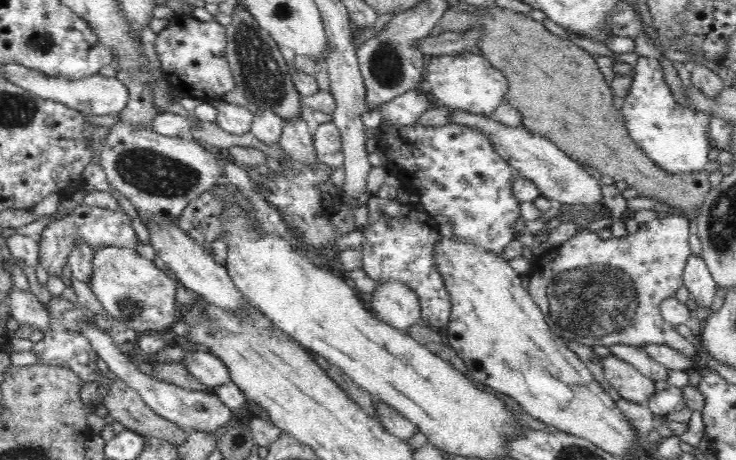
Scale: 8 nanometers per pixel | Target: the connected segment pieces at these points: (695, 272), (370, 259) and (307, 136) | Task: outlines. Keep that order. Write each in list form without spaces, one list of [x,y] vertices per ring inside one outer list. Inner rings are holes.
[[[690,256],[684,270],[683,284],[697,307],[709,308],[716,296],[716,281],[701,256]]]
[[[370,194],[368,224],[362,229],[362,269],[377,286],[400,282],[408,285],[420,301],[421,318],[431,327],[447,328],[451,315],[451,300],[444,279],[438,271],[436,248],[442,240],[434,217],[414,204],[398,202]]]
[[[302,117],[286,122],[278,143],[288,158],[312,169],[319,167],[317,166],[320,162],[314,146],[314,137]]]

